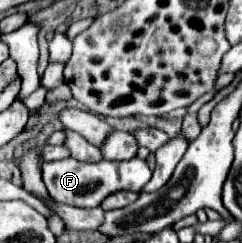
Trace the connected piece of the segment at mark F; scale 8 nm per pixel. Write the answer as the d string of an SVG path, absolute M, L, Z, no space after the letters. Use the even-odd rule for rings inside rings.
M73 157L61 161L43 163L43 183L49 195L57 203L73 205L73 207L99 207L101 201L115 191L135 191L139 193L143 185L151 179L151 169L143 159L129 161L99 161L99 163L83 163Z

